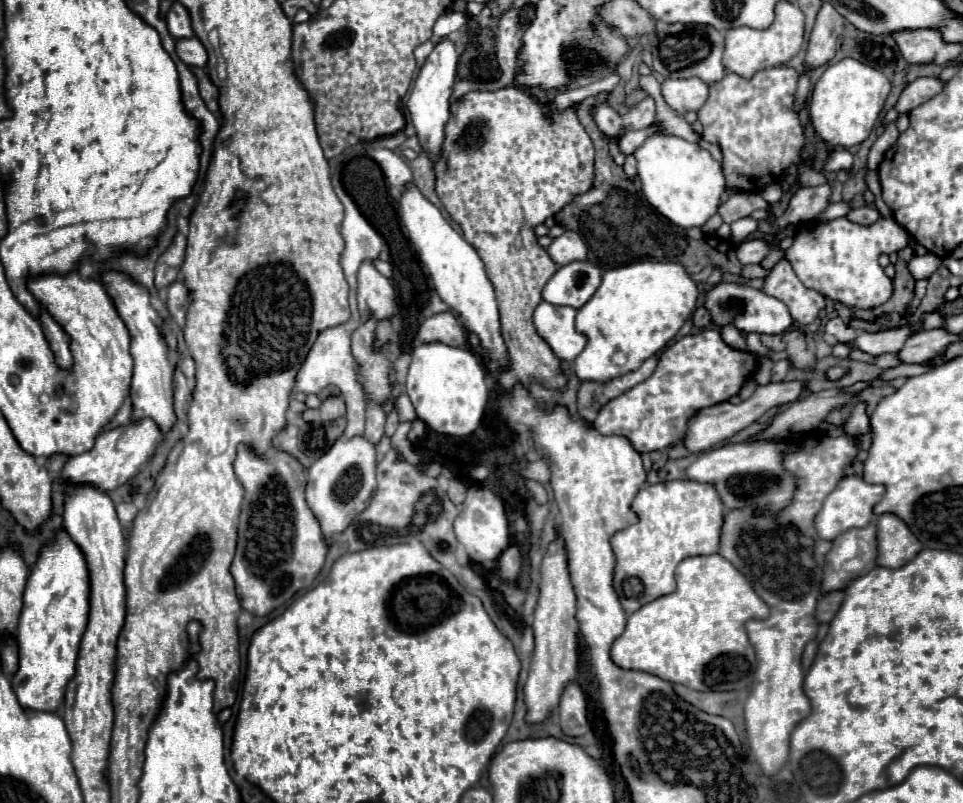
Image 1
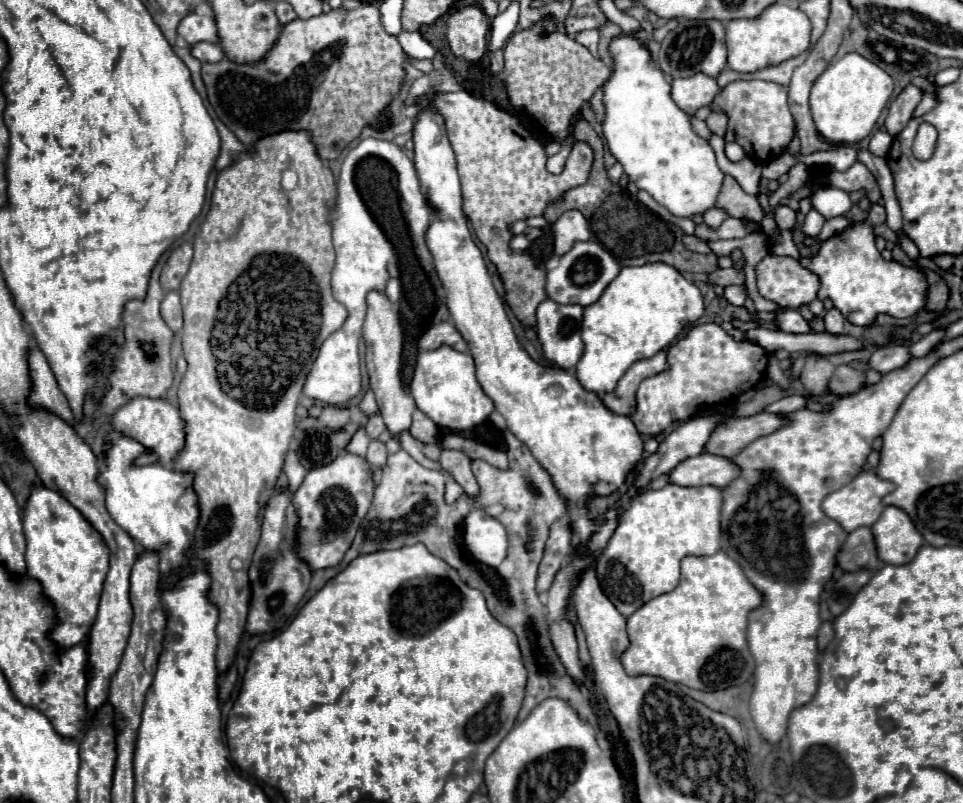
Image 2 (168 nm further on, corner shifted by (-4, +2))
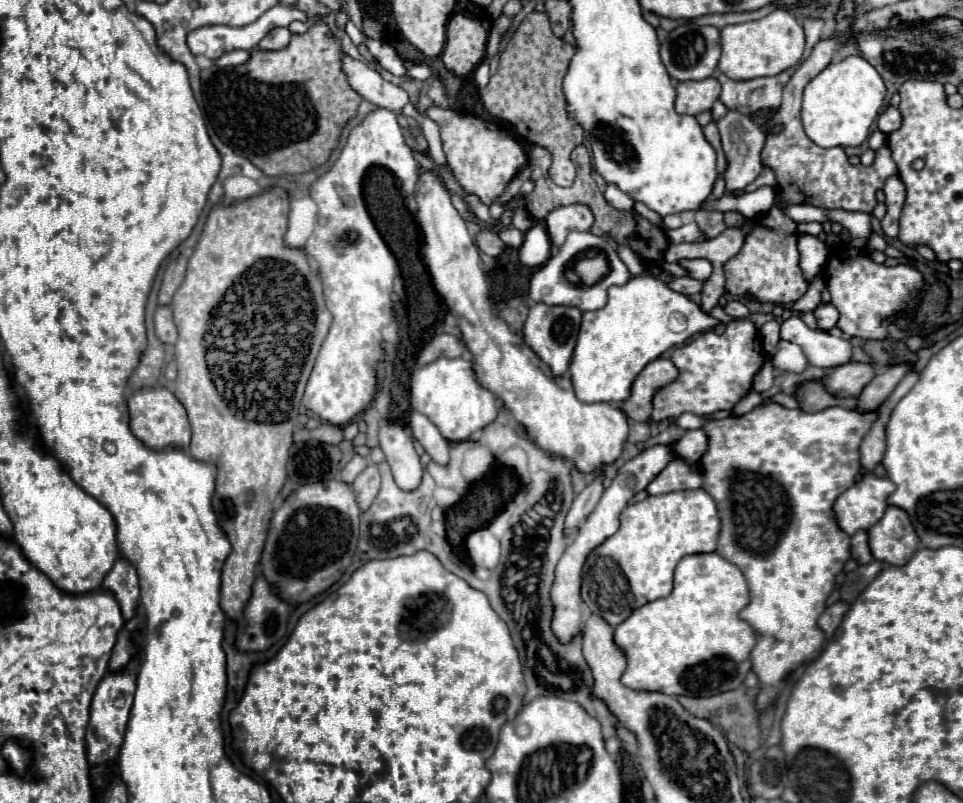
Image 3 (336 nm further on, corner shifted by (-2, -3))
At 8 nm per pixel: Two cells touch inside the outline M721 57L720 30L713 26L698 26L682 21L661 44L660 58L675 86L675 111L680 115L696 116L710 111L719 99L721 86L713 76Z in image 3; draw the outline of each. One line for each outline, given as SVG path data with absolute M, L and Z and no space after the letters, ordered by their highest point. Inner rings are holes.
M682 21L661 44L660 58L674 83L701 80L713 76L721 57L720 30L713 26L698 26Z
M715 76L701 80L679 81L675 86L675 111L680 115L696 116L710 111L719 99L721 86Z

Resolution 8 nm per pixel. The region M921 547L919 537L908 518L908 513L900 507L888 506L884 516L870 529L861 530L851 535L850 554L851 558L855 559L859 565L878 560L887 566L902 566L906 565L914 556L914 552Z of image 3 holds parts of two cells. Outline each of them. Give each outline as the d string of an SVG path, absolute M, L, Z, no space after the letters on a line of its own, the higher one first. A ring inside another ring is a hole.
M888 506L880 521L877 521L867 530L867 535L873 560L881 561L882 564L887 566L906 565L910 558L914 556L914 552L922 547L914 526L908 518L908 513L900 507Z
M861 530L851 535L850 554L851 558L855 559L859 565L873 561L873 555L868 544L867 530Z

